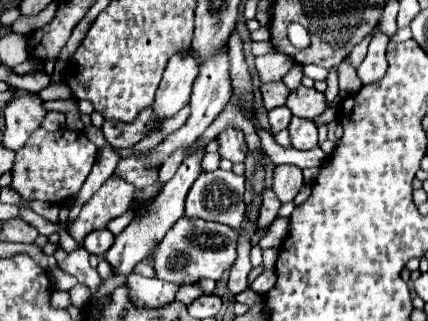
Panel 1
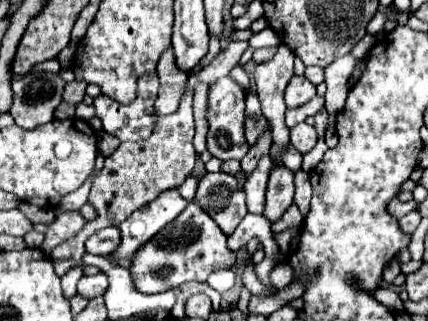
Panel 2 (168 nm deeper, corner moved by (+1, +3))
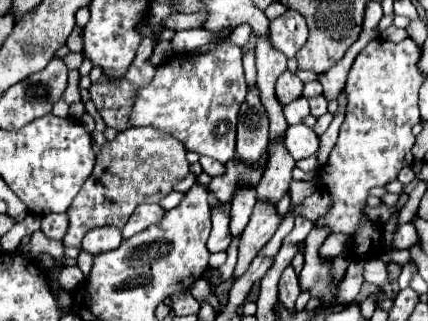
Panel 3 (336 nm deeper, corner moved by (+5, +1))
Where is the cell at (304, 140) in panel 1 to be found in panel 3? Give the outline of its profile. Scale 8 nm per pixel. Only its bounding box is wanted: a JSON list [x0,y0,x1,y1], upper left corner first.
[285,125,319,161]

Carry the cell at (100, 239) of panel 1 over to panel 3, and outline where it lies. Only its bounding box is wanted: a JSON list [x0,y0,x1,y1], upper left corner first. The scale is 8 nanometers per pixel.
[83,227,123,255]

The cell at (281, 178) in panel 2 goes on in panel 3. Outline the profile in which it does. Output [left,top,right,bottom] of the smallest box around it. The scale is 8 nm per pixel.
[233,203,281,279]

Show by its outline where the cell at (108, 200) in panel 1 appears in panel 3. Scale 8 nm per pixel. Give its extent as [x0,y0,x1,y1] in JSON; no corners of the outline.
[41,215,67,239]

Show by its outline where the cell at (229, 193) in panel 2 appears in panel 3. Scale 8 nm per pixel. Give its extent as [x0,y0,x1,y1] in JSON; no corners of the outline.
[207,207,231,253]

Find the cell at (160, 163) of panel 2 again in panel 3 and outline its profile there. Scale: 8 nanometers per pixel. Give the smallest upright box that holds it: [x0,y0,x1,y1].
[63,127,189,249]

